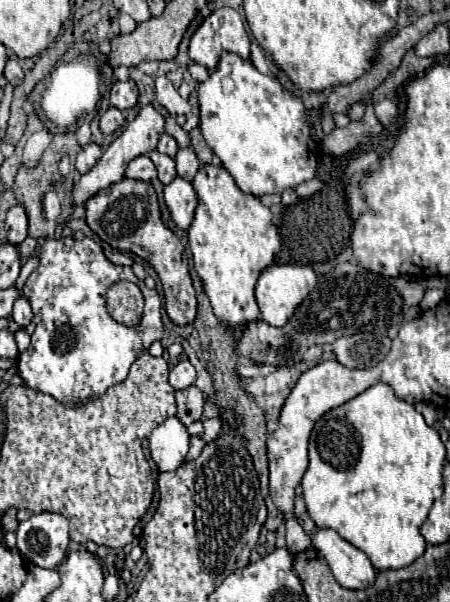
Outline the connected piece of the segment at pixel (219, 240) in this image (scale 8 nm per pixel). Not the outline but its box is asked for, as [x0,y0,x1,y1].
[187,164,281,338]

